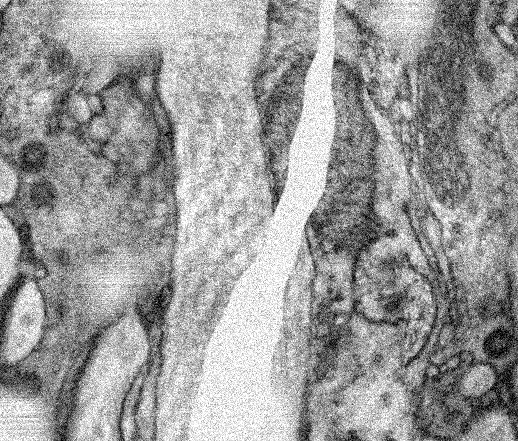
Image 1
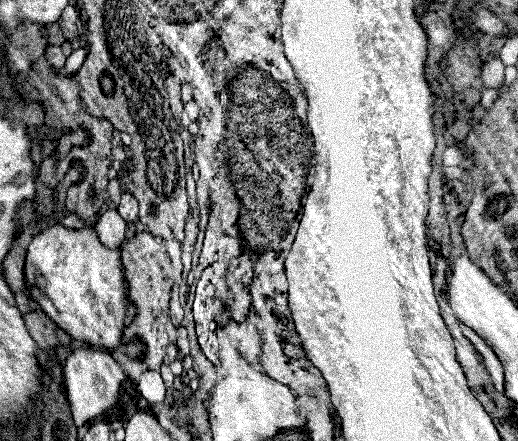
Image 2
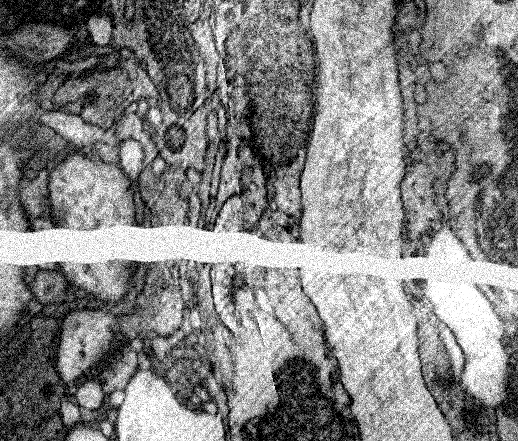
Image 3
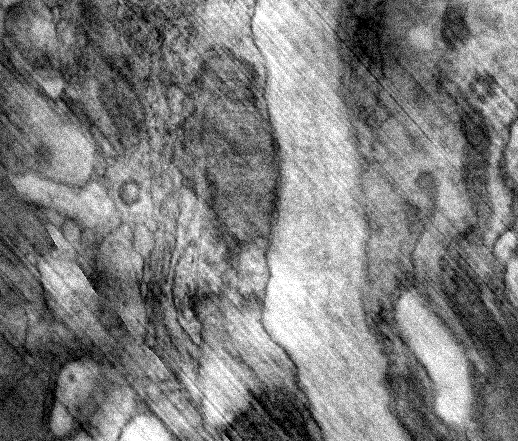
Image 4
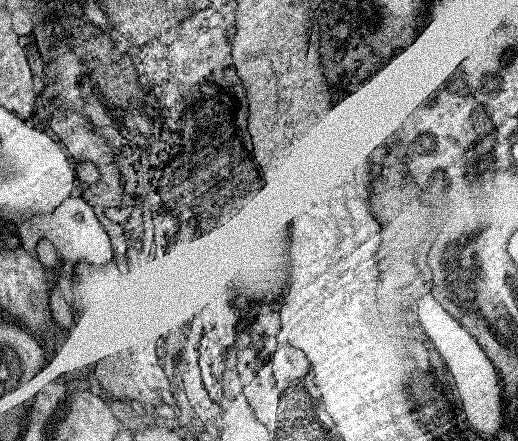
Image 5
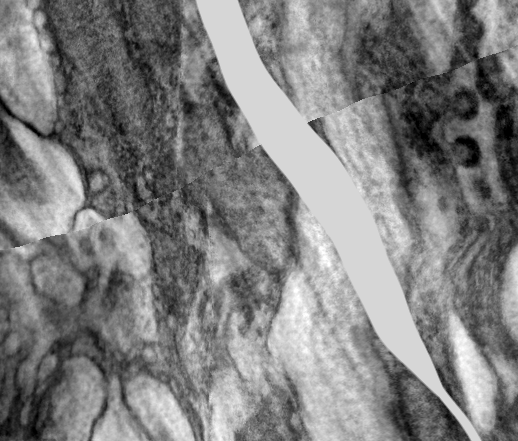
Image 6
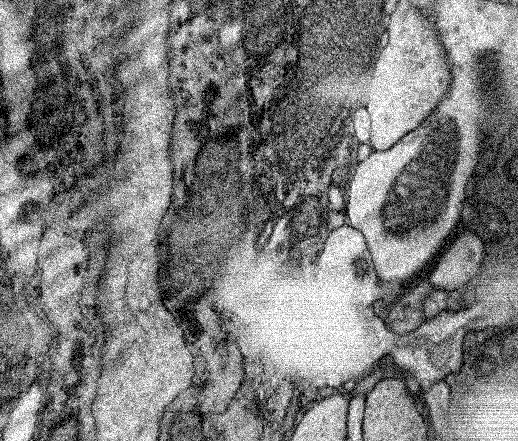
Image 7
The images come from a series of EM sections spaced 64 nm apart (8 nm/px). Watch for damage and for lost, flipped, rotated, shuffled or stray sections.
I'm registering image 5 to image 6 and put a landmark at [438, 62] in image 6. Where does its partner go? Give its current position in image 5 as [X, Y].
[400, 7]

